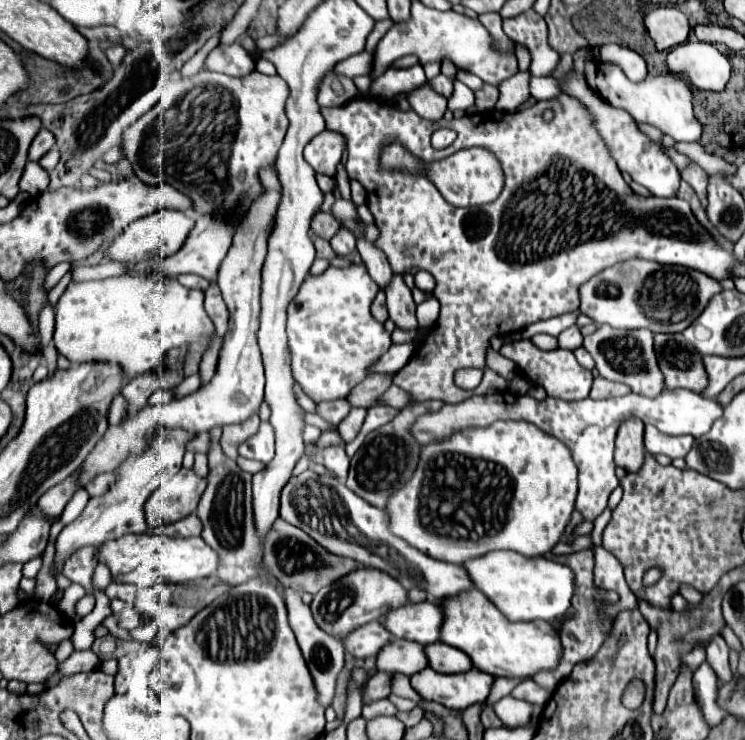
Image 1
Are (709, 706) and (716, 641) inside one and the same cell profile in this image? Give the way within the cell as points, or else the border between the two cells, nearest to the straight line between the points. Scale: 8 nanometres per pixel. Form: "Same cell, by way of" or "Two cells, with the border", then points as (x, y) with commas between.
Two cells, with the border (706, 660), (712, 666), (712, 669), (714, 669), (715, 674), (718, 676), (719, 682)

